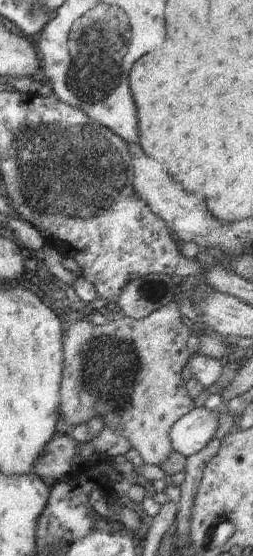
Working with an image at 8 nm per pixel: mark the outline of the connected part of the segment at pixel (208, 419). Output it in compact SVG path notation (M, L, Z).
M195 407L179 418L169 430L173 450L186 457L201 452L213 440L219 428L217 413L205 407Z

